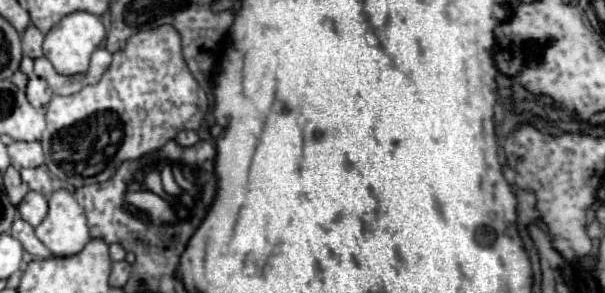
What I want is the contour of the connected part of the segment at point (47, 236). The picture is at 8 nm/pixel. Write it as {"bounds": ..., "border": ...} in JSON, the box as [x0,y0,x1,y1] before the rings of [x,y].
{"bounds":[36,188,90,256],"border":[[[60,188],[48,198],[48,214],[36,236],[54,256],[78,254],[90,240],[86,214],[72,192]]]}

